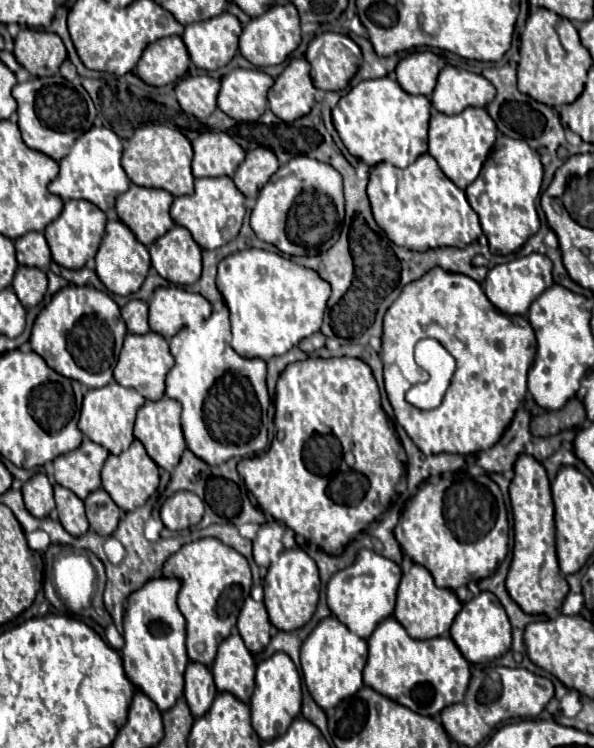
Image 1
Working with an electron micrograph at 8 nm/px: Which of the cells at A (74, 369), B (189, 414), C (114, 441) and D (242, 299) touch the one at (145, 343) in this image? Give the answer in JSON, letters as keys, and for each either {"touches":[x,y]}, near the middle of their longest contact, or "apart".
{"A":{"touches":[118,357]},"B":{"touches":[171,366]},"C":{"touches":[132,388]},"D":"apart"}

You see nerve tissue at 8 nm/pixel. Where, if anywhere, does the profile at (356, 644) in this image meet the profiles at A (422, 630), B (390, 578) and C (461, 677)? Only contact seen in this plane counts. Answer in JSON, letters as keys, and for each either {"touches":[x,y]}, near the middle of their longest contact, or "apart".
{"A":"apart","B":{"touches":[347,628]},"C":{"touches":[365,662]}}

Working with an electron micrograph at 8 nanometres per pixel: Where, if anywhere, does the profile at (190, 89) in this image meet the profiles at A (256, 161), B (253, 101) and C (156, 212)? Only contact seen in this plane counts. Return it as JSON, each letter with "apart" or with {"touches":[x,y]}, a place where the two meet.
{"A":"apart","B":{"touches":[218,93]},"C":"apart"}

